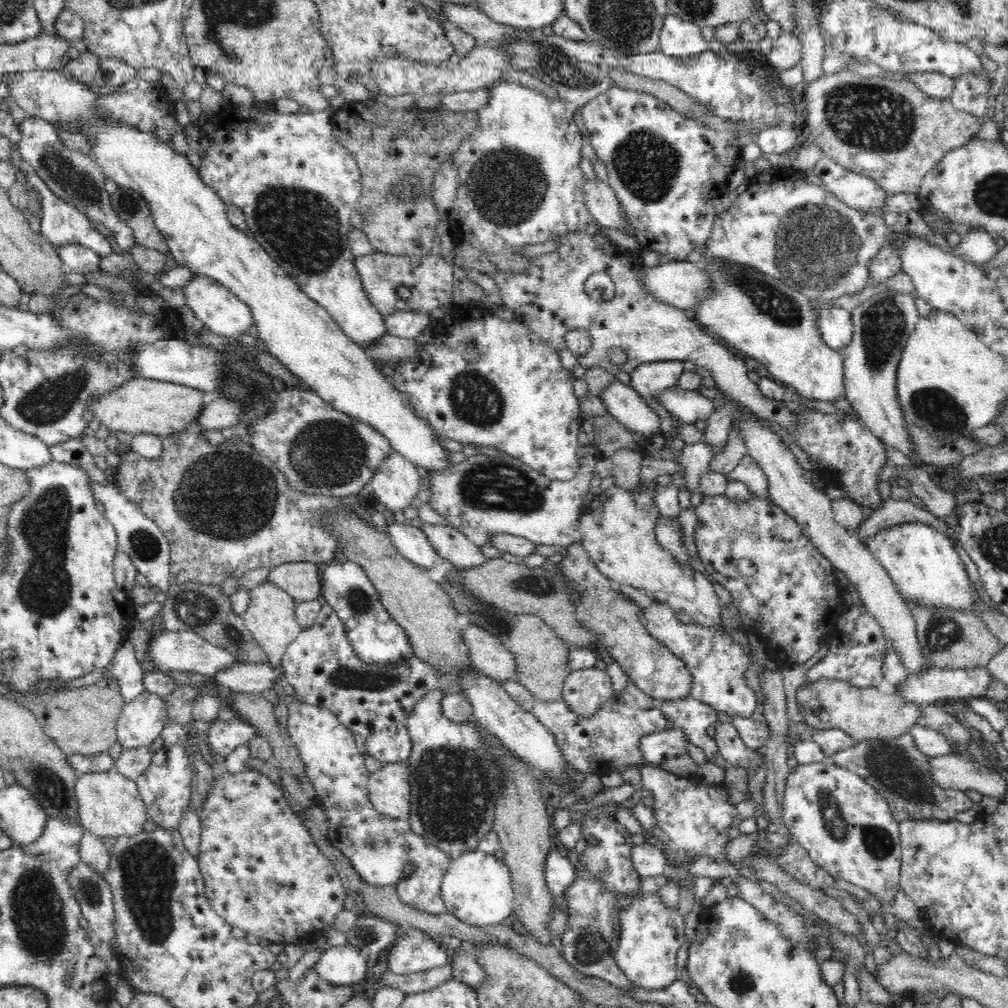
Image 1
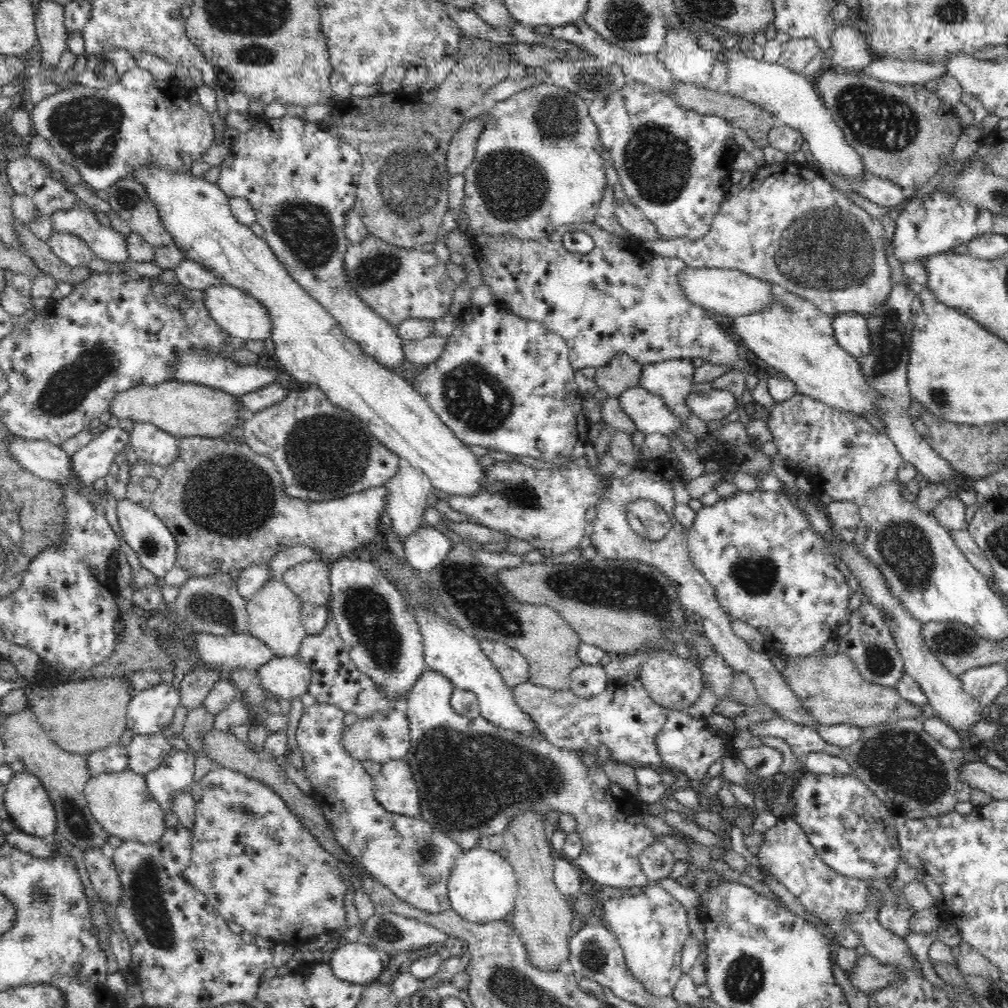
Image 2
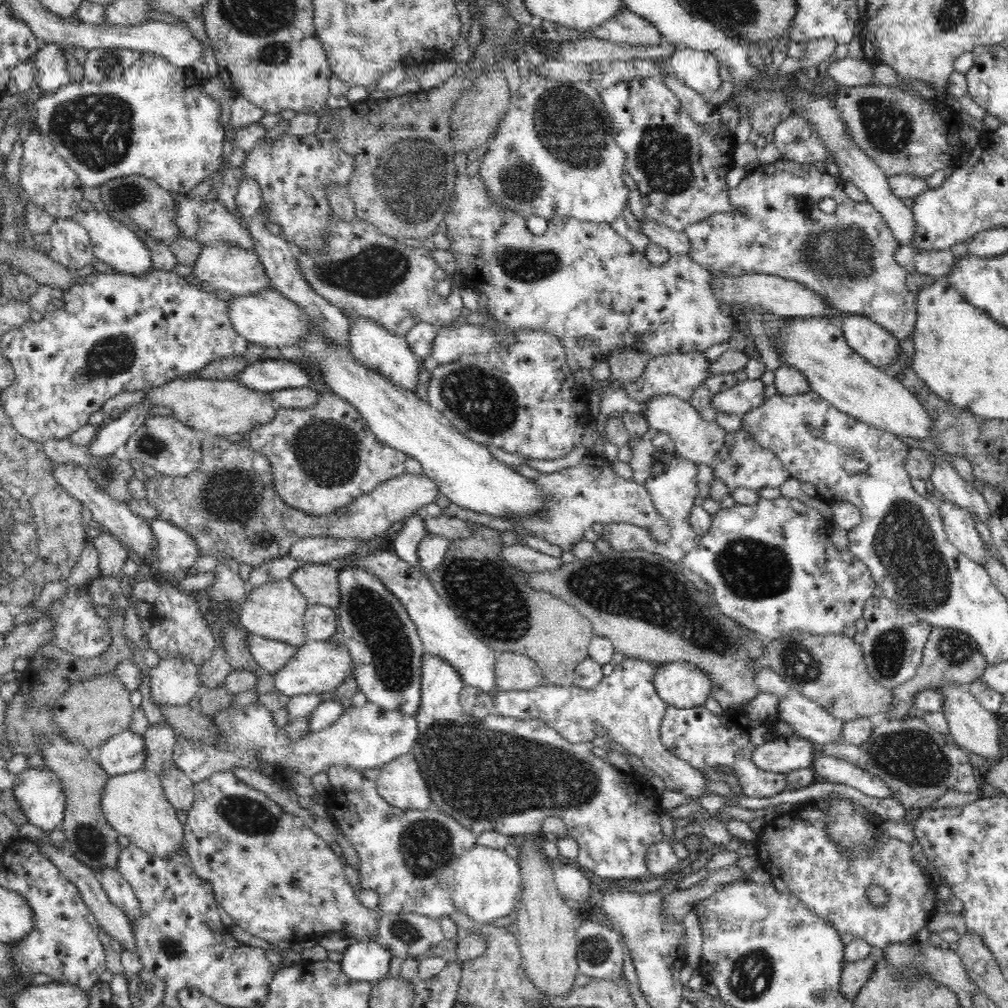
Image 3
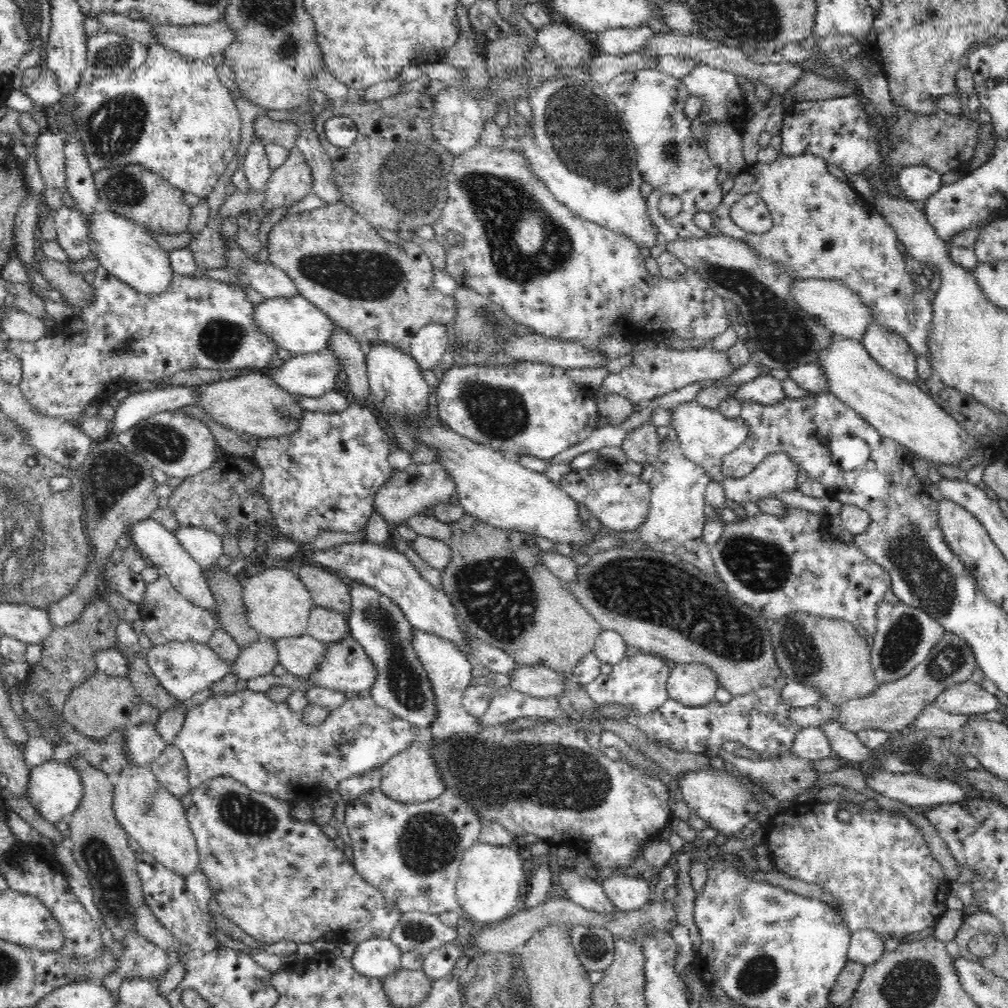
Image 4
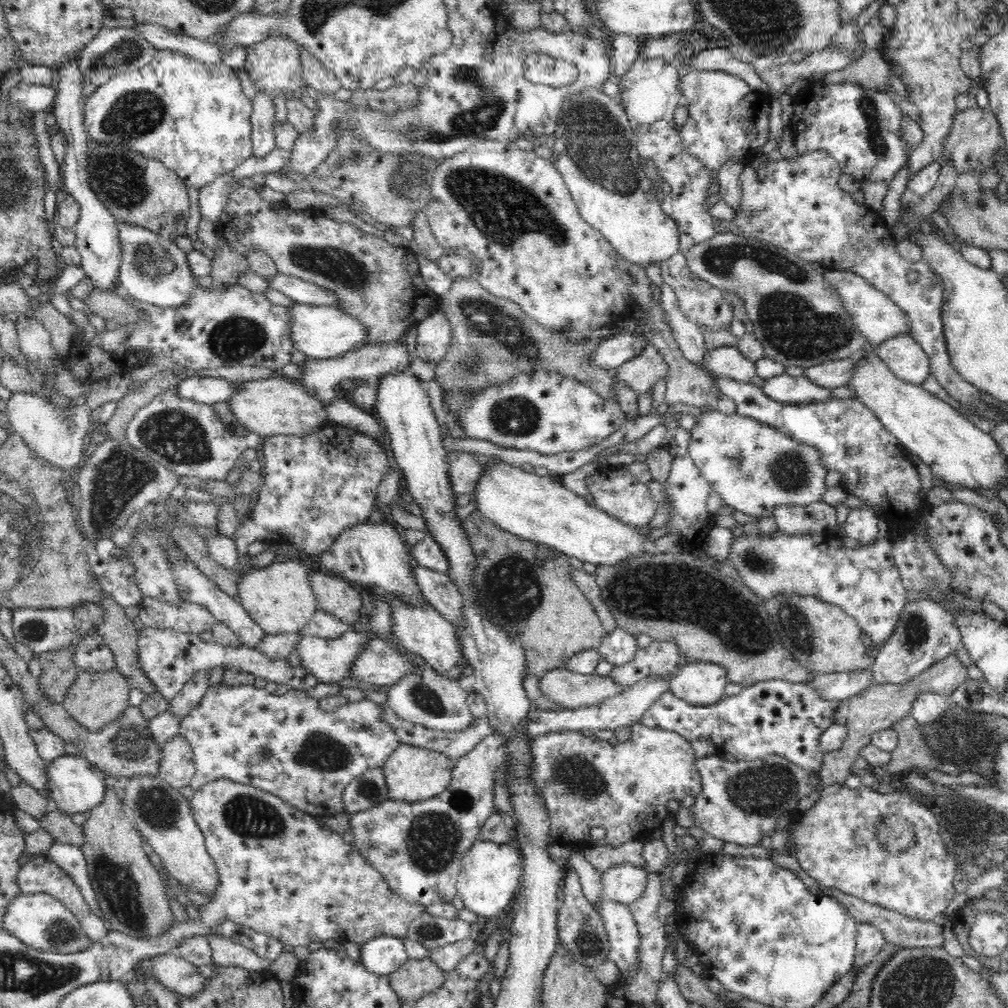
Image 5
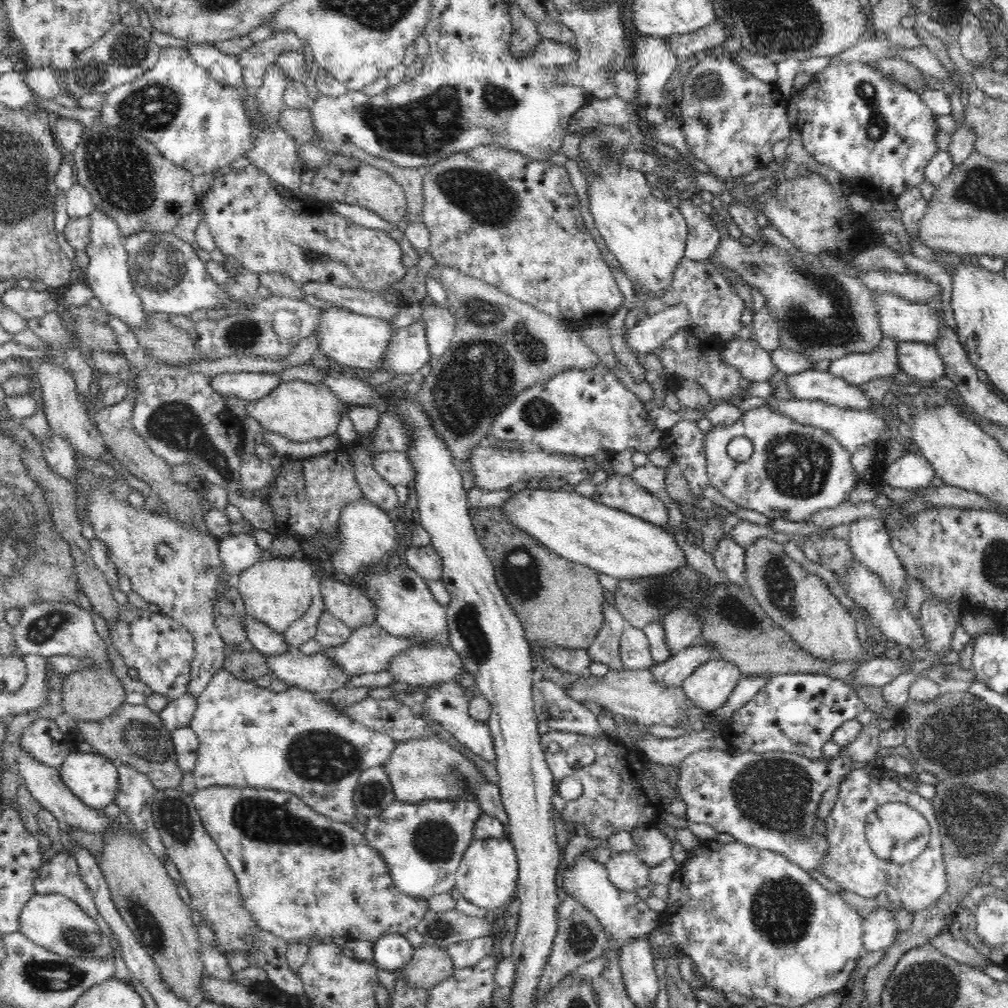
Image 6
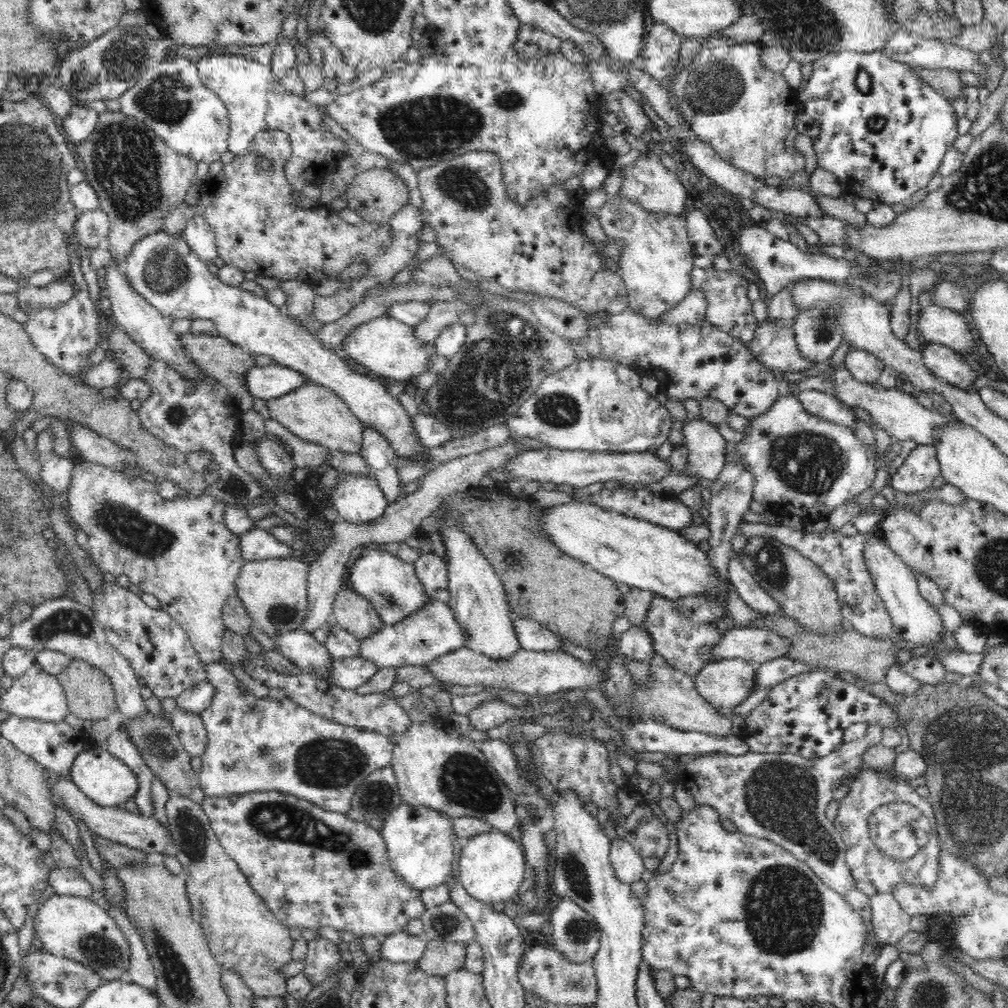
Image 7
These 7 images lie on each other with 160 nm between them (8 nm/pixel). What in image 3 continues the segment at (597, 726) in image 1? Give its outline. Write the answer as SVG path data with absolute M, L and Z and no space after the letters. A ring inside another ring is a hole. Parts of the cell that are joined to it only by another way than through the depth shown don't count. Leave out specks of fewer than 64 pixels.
M626 658L617 664L613 673L609 676L604 676L598 686L586 690L574 684L566 689L560 685L540 685L531 688L530 690L498 690L494 698L494 713L495 716L506 718L516 718L518 720L538 719L544 721L548 726L557 730L568 742L580 744L580 742L590 742L595 737L594 726L602 726L606 730L607 735L604 737L608 742L625 752L627 756L637 756L640 762L646 767L652 769L658 776L661 776L668 789L686 794L694 800L700 796L707 795L704 791L705 775L700 770L696 770L687 762L680 760L674 756L660 740L660 726L666 715L668 704L656 692L653 685L653 678L660 663L654 661L646 661L638 658Z

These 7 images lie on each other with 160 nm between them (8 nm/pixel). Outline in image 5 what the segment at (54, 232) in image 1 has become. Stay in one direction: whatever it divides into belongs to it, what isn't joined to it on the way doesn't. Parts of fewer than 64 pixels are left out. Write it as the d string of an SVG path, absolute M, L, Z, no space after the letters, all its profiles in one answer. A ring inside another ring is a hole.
M118 223L118 231L122 251L118 278L126 294L140 302L156 306L183 305L198 285L184 251L176 243L170 242L168 237L134 224Z

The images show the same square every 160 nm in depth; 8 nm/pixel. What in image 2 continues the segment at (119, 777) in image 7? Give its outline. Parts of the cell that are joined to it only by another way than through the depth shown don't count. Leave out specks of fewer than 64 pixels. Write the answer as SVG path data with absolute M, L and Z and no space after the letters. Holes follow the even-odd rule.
M16 774L6 785L3 797L10 819L20 831L47 839L55 834L55 806L37 776Z

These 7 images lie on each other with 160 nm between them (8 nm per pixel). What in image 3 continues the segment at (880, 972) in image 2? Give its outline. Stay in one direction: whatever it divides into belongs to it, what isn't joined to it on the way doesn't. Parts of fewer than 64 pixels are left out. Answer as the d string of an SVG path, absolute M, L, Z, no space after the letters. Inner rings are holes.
M866 957L854 962L844 962L840 982L842 994L854 1000L866 982L870 980L876 962L871 957Z

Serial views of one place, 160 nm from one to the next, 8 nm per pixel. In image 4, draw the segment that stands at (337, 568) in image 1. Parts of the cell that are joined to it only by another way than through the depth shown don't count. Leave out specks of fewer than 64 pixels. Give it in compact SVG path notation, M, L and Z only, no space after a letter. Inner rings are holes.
M366 584L352 586L350 595L352 608L346 616L349 633L366 651L377 670L374 684L370 687L371 698L376 705L410 721L418 729L429 728L436 719L436 697L427 672L413 648L413 625L390 598Z

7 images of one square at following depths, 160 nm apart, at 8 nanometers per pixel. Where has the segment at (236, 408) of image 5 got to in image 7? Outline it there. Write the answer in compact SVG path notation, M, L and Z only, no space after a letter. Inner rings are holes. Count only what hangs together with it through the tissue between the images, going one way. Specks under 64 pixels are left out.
M306 381L280 398L269 398L267 405L269 415L298 438L320 444L330 450L361 452L362 421L348 408L345 400L326 387Z

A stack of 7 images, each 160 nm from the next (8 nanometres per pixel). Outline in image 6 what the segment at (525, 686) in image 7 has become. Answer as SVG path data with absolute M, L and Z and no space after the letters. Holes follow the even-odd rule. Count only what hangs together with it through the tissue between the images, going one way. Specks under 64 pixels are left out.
M412 648L389 662L387 671L410 685L425 687L454 679L467 672L459 654L451 648Z

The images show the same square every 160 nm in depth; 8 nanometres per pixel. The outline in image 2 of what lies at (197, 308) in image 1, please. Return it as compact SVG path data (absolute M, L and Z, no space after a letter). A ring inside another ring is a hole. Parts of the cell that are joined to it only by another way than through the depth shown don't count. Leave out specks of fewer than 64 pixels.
M226 284L206 287L203 299L209 315L225 330L229 336L242 340L262 340L270 336L271 320L267 310L253 296L248 296L238 288Z

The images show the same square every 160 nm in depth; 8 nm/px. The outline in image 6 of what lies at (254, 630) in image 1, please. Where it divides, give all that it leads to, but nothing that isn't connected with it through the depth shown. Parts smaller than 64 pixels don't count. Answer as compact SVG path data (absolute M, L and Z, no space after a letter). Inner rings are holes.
M299 555L293 558L266 557L258 564L250 566L234 579L234 585L242 596L246 614L263 622L271 630L284 633L292 622L300 619L310 609L313 592L310 582L315 574Z

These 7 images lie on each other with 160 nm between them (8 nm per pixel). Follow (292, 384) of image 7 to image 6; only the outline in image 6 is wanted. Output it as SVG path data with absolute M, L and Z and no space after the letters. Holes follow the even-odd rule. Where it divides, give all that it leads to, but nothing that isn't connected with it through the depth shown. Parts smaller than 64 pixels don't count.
M225 373L212 377L210 386L224 398L236 396L242 400L255 401L270 394L282 381L274 373Z

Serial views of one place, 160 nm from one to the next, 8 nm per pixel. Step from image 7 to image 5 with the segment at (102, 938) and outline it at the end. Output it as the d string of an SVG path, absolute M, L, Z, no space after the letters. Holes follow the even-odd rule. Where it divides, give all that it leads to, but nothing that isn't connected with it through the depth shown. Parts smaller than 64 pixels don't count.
M24 894L15 896L3 914L2 929L15 935L24 944L41 951L60 954L75 953L88 948L92 942L80 926L80 921L60 902L49 894Z

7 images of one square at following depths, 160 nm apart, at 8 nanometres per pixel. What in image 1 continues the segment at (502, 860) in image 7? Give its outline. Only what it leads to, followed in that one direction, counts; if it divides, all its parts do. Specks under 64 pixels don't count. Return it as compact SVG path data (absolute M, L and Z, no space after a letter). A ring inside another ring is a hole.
M480 850L462 854L451 860L441 882L442 898L446 910L462 922L472 926L492 926L509 923L513 919L515 892L511 872L504 861L494 854Z

